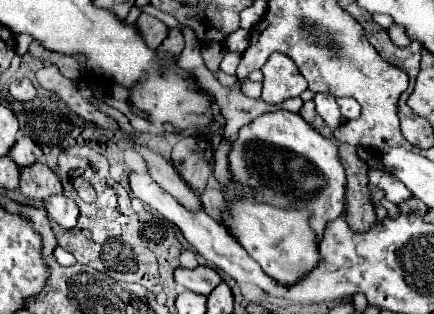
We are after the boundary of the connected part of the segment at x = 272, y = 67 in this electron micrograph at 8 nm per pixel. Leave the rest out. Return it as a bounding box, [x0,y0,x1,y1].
[261,54,307,104]

